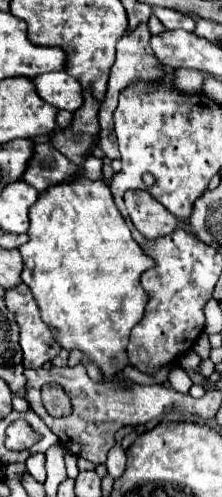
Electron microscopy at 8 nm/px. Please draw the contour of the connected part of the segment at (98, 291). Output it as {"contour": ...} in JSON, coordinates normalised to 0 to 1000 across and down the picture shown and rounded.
{"contour":[[[342,356],[297,368],[261,368],[180,388],[171,404],[135,421],[135,485],[90,497],[108,521],[99,565],[135,577],[198,650],[261,662],[261,690],[288,702],[360,702],[387,710],[387,726],[423,726],[486,763],[523,763],[523,751],[568,734],[568,690],[586,662],[640,642],[649,614],[667,606],[631,577],[631,553],[694,529],[649,513],[631,493],[595,481],[586,461],[505,404],[505,388],[468,364],[405,364],[396,356]]]}

